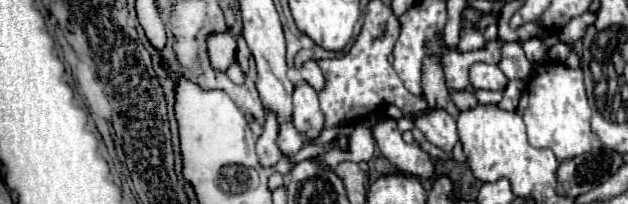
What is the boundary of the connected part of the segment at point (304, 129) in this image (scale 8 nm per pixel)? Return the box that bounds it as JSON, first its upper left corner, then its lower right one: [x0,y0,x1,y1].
[292,82,324,140]

